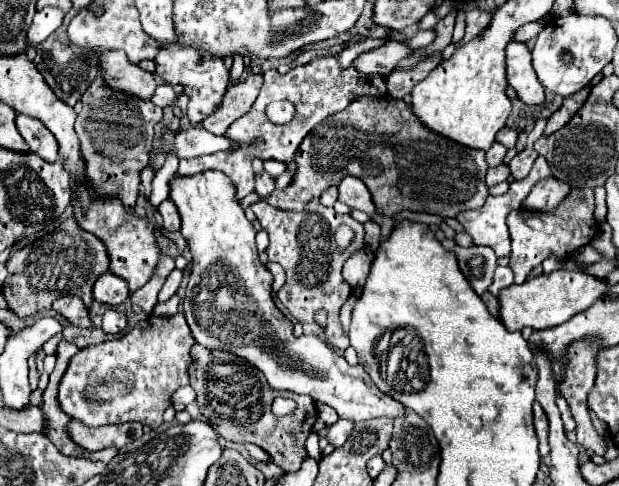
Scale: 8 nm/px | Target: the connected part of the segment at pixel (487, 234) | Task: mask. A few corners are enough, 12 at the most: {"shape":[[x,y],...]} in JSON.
{"shape":[[543,156],[507,194],[489,196],[457,220],[477,246],[511,254],[507,216],[533,184],[553,176]]}

